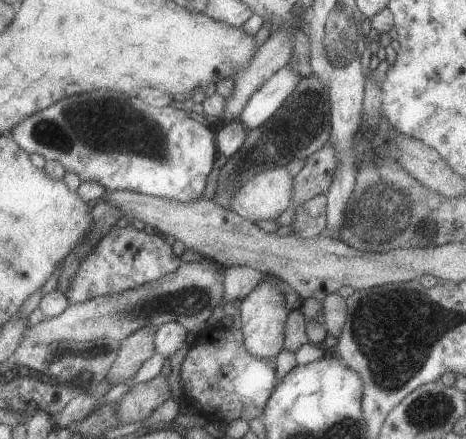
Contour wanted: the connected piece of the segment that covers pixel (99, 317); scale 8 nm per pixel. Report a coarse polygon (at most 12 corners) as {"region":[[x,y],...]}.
{"region":[[211,258],[28,324],[24,342],[112,339],[177,322],[195,334],[223,306]]}

